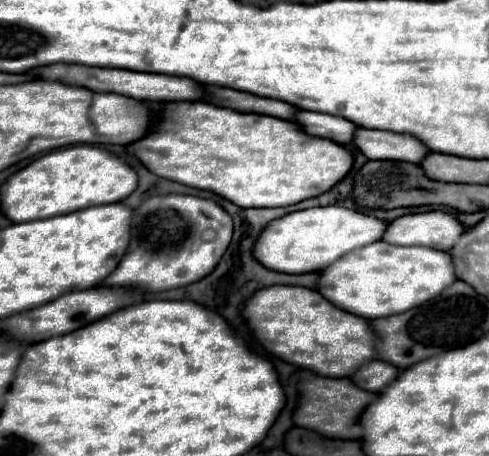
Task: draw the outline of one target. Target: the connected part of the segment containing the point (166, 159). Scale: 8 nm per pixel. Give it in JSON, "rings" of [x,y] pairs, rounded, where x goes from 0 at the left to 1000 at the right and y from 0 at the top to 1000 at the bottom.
{"rings":[[[315,226],[331,243],[319,296],[262,318],[323,388],[425,414],[487,454],[589,454],[691,406],[724,362],[720,327],[630,296],[609,270],[487,248],[434,226]]]}

